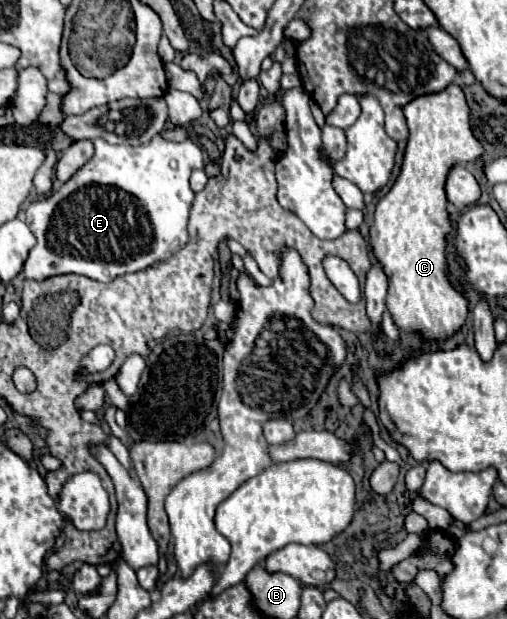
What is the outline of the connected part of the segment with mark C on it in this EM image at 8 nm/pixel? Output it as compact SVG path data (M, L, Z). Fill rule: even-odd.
M455 82L441 92L425 94L425 96L419 96L417 100L411 100L409 104L405 104L403 112L409 126L407 150L405 150L399 178L377 204L375 222L369 232L371 246L373 246L375 258L379 260L379 264L383 266L389 278L387 308L393 316L395 326L403 330L417 330L427 338L435 338L435 340L449 338L465 324L465 318L469 312L469 300L465 292L453 286L447 272L447 244L449 244L449 234L453 232L453 222L447 212L445 176L449 176L449 168L453 168L453 164L473 162L479 156L483 156L485 148L473 132L465 92L461 92L461 86Z

